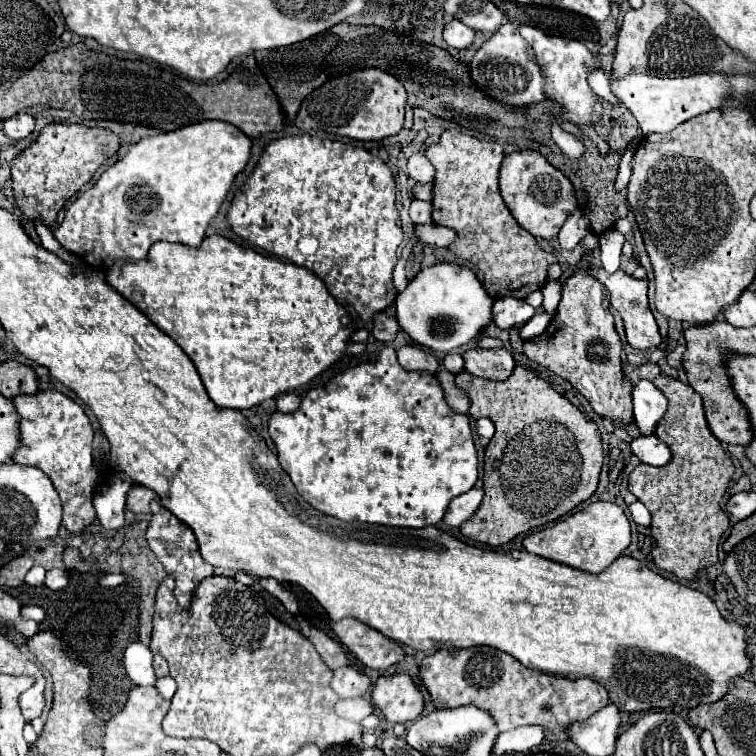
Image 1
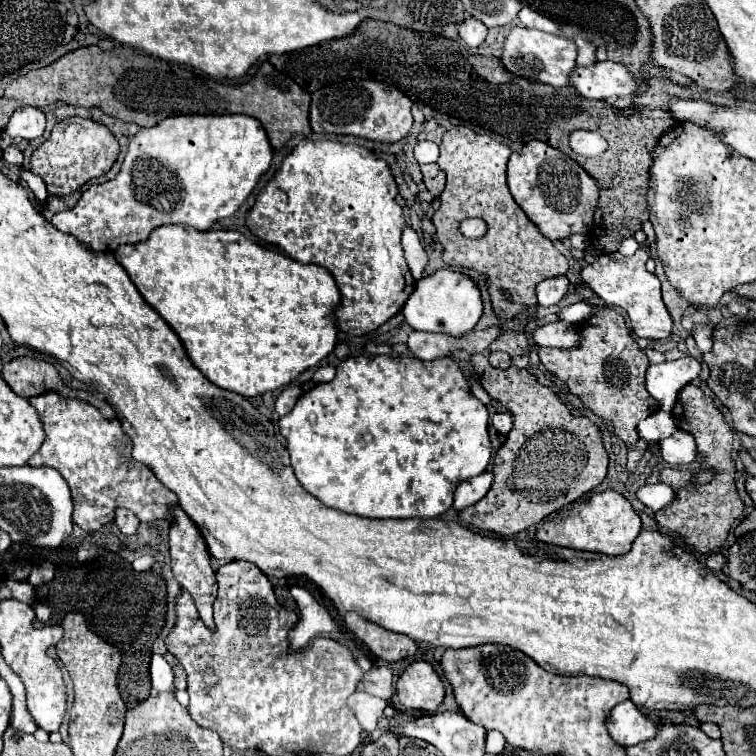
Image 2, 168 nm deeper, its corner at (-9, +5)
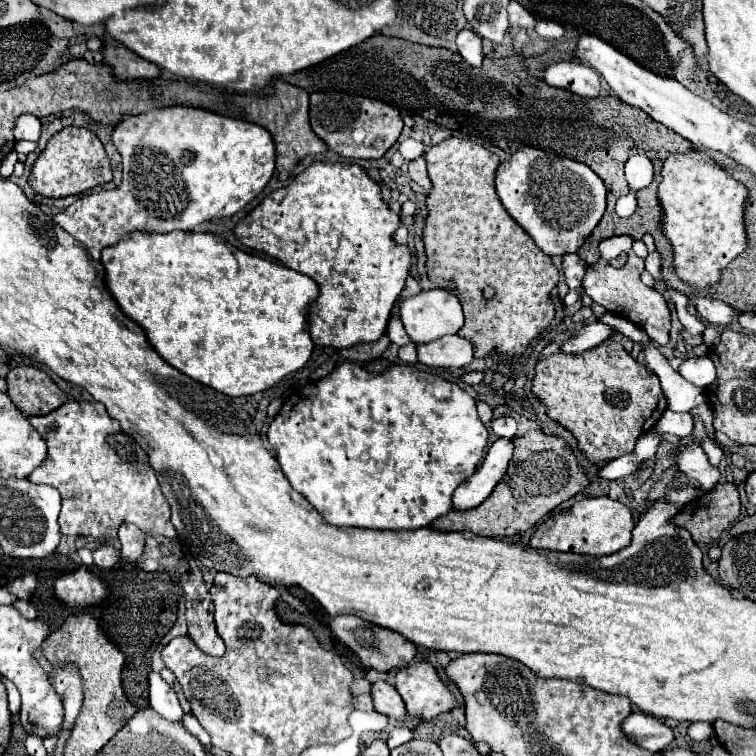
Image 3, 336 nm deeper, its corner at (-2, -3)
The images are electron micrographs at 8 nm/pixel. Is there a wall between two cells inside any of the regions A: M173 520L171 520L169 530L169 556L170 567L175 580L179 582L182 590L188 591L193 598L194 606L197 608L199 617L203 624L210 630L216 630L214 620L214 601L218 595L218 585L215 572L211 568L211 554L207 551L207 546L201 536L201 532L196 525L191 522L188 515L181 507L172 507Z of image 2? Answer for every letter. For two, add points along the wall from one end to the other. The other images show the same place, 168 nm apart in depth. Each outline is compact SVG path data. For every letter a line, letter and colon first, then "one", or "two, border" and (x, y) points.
A: one

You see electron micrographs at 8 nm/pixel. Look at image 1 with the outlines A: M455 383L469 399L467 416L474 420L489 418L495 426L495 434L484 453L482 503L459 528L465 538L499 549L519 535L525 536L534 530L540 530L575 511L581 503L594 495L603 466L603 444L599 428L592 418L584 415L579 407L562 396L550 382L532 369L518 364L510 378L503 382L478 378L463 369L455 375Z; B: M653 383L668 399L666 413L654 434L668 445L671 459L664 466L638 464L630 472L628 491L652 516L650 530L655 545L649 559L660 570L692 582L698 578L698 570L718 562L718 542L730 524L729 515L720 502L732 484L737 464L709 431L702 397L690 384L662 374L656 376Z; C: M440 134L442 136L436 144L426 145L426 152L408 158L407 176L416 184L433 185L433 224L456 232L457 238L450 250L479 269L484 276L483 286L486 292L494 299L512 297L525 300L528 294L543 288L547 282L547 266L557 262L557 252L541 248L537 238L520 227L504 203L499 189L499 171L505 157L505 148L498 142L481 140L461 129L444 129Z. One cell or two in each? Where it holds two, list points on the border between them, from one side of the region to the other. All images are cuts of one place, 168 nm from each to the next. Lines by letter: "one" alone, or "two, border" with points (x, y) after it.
A: one
B: one
C: two, border (422, 153), (434, 168), (433, 185)

